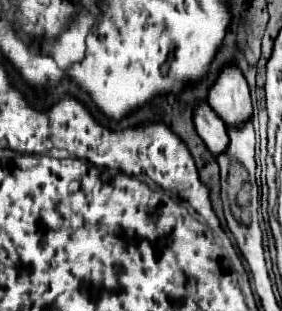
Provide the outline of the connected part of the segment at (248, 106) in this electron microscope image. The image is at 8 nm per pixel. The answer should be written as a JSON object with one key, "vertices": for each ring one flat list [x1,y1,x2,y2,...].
{"vertices":[[228,65,222,69,218,81,208,95,210,107,228,127,242,127,252,117,252,101,244,75,238,67]]}

